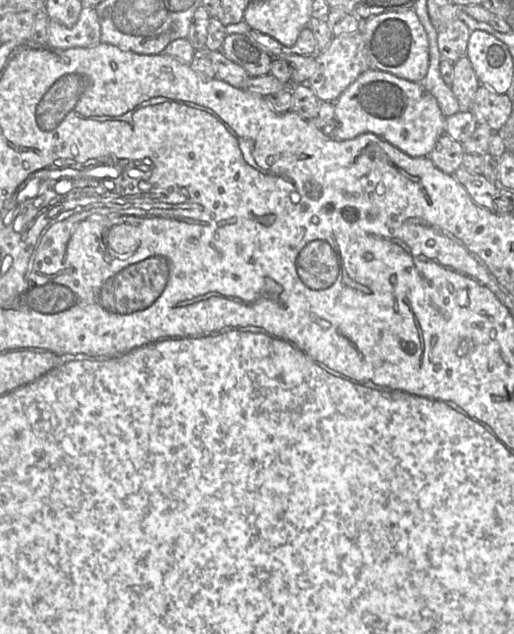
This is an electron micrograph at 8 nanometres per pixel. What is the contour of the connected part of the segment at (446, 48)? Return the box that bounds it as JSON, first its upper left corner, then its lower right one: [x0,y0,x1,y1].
[438,19,471,63]

